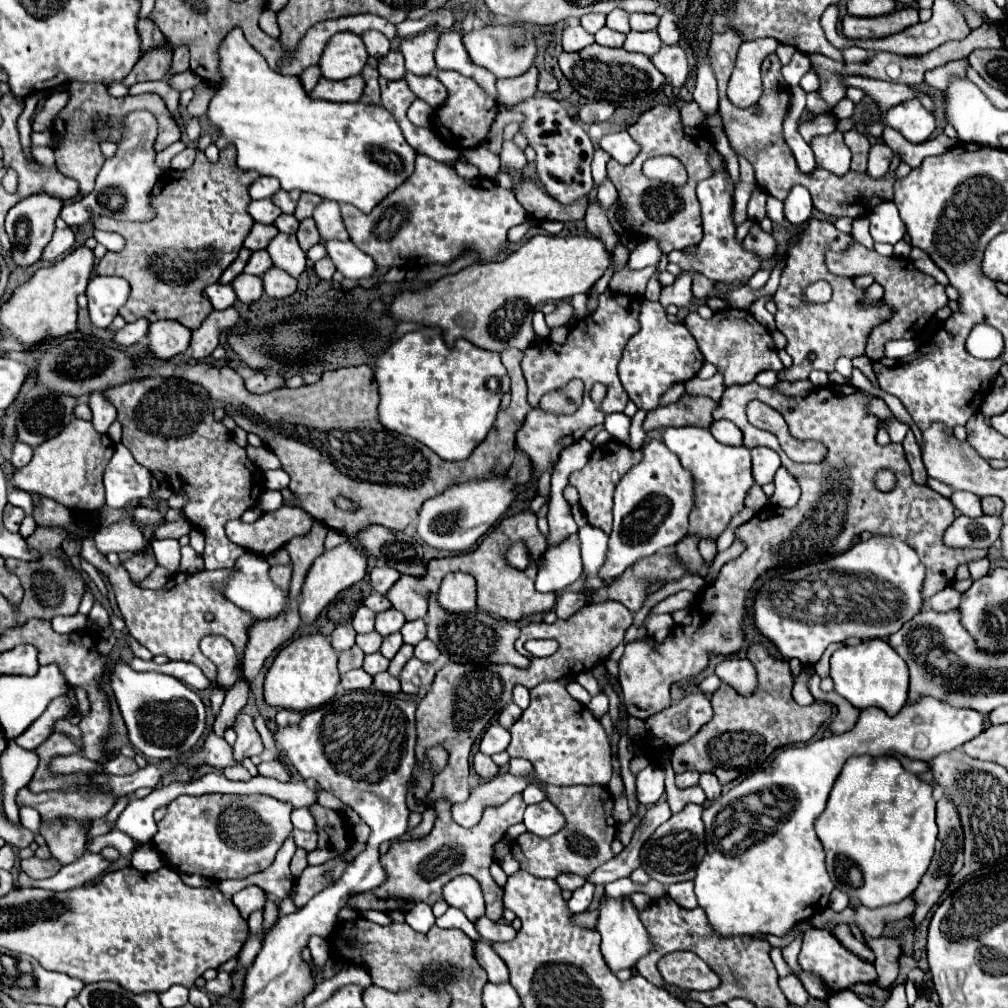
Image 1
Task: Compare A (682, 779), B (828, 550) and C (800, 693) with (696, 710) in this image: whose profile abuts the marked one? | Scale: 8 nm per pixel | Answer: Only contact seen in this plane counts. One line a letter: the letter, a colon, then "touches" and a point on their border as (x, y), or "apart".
A: apart
B: touches (659, 711)
C: apart

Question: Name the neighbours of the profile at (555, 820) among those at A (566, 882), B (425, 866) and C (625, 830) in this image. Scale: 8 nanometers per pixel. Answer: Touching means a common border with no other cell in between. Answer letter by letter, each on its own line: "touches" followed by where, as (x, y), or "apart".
A: apart
B: touches (523, 813)
C: apart

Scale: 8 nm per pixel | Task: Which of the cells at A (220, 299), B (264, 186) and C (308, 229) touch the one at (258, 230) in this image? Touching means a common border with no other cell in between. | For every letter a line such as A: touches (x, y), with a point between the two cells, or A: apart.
A: apart
B: apart
C: apart

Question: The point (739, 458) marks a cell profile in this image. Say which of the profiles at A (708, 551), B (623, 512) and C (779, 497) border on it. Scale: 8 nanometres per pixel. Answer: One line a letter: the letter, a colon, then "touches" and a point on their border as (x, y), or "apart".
A: touches (707, 538)
B: touches (690, 476)
C: apart

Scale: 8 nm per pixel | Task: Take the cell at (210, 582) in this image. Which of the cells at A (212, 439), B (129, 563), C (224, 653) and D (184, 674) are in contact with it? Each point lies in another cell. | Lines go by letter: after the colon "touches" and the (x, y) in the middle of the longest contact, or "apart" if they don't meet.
A: touches (217, 569)
B: touches (127, 573)
C: touches (211, 660)
D: touches (200, 669)

